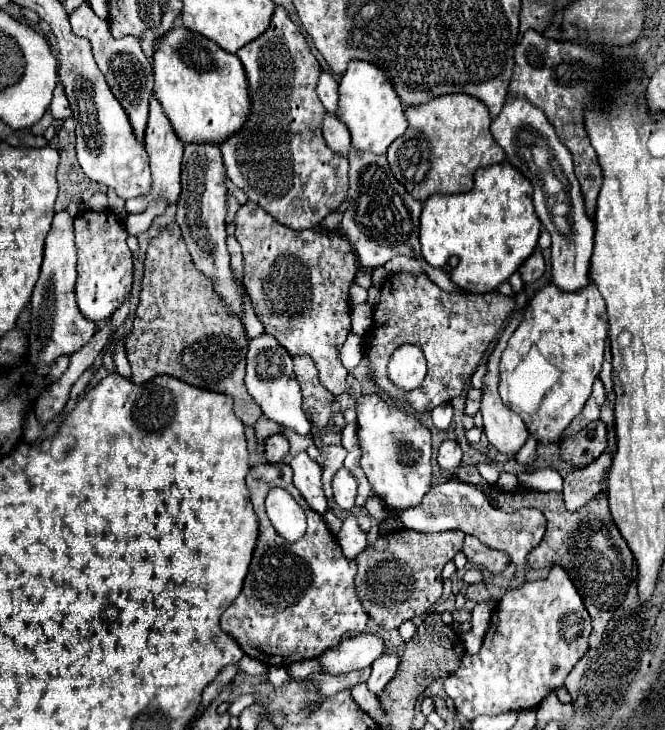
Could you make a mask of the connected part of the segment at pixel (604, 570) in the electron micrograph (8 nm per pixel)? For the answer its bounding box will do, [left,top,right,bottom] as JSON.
[456,465,634,651]

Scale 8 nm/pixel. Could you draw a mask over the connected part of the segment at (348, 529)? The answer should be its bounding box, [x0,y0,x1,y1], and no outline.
[336,513,366,559]

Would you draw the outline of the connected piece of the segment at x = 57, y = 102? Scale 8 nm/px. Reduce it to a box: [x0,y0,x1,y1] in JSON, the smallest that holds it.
[50,83,72,119]

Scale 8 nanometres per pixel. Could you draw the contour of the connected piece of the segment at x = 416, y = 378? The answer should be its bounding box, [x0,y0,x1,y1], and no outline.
[388,345,426,391]

